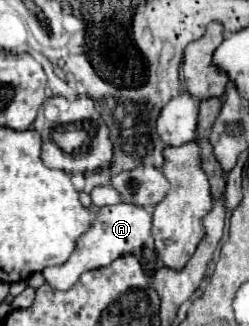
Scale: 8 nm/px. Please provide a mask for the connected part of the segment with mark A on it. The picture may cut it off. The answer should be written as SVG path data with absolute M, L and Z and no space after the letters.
M117 203L117 205L101 207L101 211L99 211L97 219L93 221L93 225L89 227L89 231L79 237L79 241L75 245L75 251L69 257L69 261L63 263L63 265L57 265L57 267L47 267L43 271L43 277L53 289L67 291L77 283L81 273L85 273L89 269L105 267L121 255L139 253L143 243L147 241L149 233L151 233L151 213L149 213L149 209L137 207L137 205L131 205L131 203Z

